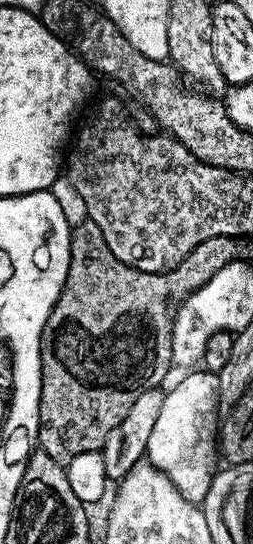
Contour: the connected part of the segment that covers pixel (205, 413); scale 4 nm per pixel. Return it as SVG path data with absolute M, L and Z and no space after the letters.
M194 368L181 376L183 378L171 390L167 389L164 393L164 404L160 408L160 416L152 428L152 436L148 436L145 461L160 472L164 472L164 476L168 476L168 480L172 480L172 484L181 492L184 500L201 504L208 496L208 488L216 473L214 454L216 458L216 443L220 438L218 375L205 368Z

